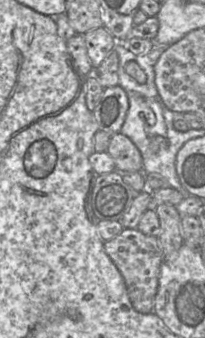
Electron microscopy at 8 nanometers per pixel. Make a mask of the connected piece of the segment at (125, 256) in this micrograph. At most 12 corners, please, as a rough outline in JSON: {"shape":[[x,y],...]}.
{"shape":[[124,228],[104,242],[134,309],[154,312],[158,237]]}

